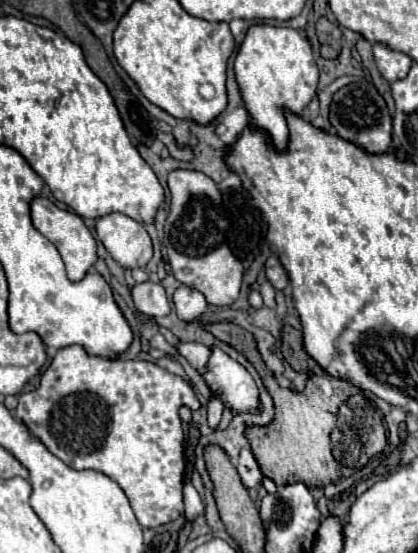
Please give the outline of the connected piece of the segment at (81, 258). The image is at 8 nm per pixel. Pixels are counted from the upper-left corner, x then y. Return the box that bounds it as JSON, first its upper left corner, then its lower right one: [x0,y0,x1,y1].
[31,196,97,282]

